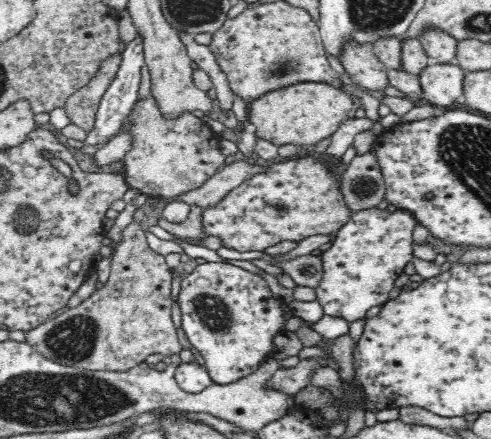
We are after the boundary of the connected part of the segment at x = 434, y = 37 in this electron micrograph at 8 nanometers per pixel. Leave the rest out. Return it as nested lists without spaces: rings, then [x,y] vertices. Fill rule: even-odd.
[[[427,26],[417,36],[426,56],[432,63],[447,62],[456,64],[457,40],[448,32],[434,26]]]

